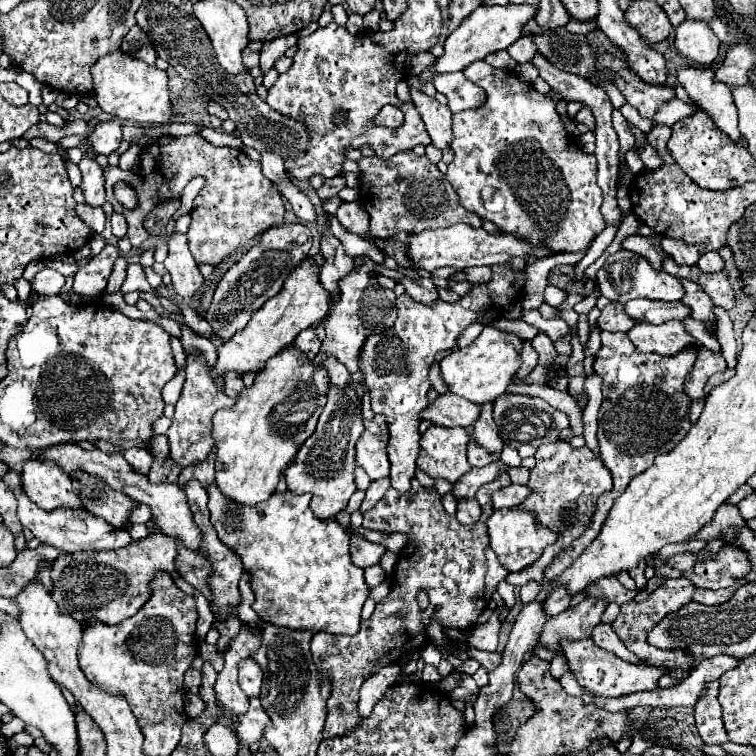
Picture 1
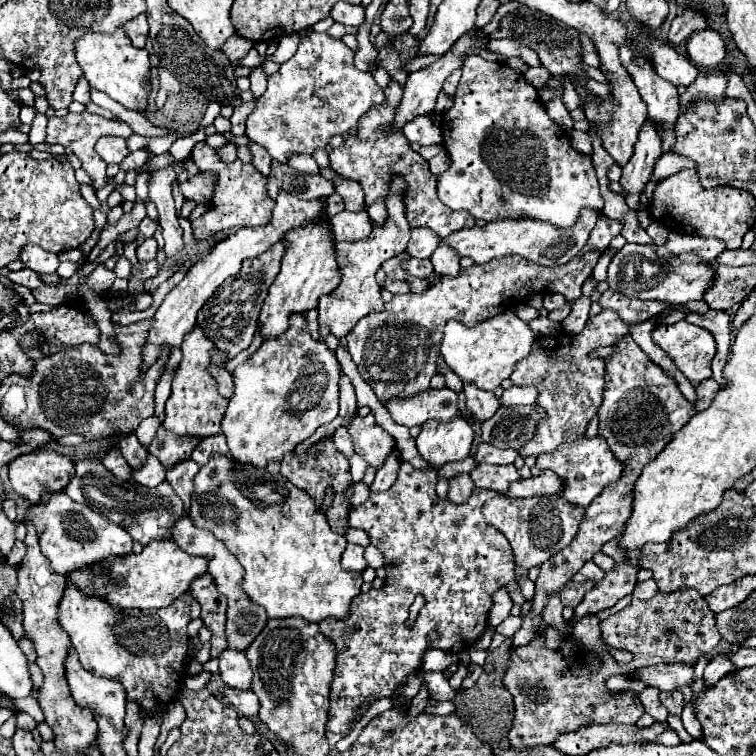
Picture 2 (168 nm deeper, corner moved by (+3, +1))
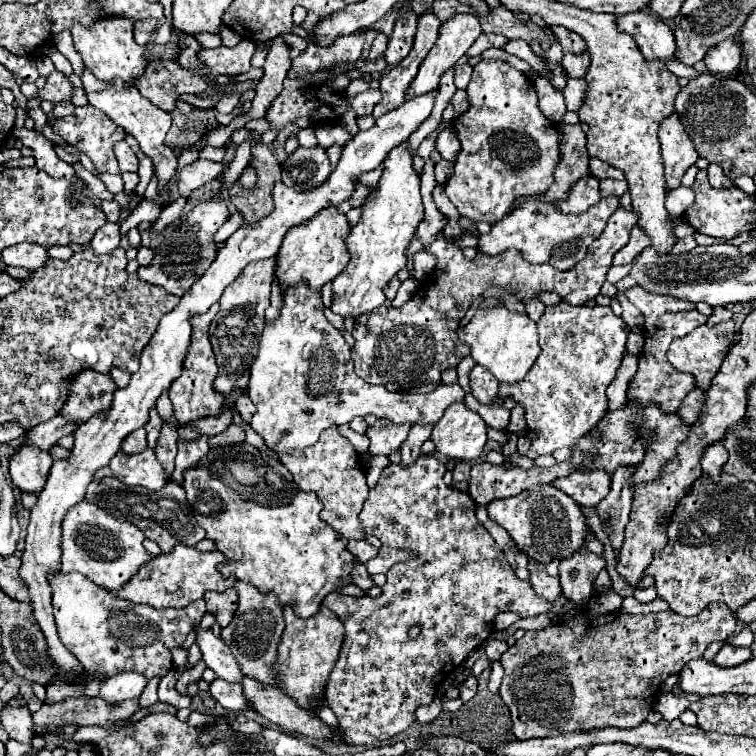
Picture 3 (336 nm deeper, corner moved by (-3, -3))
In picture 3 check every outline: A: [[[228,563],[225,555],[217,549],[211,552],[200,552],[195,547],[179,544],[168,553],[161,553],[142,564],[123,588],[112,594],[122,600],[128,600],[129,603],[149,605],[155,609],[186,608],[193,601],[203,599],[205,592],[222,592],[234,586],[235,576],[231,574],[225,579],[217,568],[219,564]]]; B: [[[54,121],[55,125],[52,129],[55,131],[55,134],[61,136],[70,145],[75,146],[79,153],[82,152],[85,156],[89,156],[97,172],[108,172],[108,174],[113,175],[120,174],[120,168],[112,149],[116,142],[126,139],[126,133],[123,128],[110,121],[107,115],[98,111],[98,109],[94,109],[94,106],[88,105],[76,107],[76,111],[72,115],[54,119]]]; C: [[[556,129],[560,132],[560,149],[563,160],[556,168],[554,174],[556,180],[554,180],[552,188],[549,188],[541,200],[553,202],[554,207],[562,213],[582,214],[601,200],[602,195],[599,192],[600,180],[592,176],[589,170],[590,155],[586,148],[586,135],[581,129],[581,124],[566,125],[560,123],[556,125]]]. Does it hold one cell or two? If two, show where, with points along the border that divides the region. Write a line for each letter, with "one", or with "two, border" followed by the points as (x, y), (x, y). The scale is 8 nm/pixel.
A: one
B: one
C: two, border (590, 175), (581, 176), (568, 189), (563, 198), (557, 198), (553, 202)

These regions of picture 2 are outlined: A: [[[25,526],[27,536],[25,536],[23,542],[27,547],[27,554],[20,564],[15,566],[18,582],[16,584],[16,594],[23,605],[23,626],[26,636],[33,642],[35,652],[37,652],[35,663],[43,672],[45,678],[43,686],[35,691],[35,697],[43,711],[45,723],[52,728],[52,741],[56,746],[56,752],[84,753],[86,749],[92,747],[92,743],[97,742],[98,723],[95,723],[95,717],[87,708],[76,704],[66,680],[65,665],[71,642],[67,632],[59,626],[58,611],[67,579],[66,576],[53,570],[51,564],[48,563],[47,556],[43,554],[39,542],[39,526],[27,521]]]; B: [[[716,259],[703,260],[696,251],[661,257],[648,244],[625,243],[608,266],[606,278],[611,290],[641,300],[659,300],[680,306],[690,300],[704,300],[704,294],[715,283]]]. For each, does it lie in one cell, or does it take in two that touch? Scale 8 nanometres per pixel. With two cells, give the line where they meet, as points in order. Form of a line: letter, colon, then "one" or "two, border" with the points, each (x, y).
A: one
B: one

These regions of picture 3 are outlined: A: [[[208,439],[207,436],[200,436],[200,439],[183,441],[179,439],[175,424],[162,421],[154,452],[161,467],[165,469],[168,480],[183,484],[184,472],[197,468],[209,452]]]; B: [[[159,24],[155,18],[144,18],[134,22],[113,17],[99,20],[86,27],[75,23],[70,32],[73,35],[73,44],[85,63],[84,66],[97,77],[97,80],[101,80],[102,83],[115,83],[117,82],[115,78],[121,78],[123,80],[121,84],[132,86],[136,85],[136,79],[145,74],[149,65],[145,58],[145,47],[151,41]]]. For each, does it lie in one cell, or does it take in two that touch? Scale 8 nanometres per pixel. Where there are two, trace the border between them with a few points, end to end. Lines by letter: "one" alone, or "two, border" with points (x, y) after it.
A: two, border (178, 438), (176, 441), (177, 452), (169, 479)
B: two, border (134, 22), (132, 28), (134, 39), (144, 47)

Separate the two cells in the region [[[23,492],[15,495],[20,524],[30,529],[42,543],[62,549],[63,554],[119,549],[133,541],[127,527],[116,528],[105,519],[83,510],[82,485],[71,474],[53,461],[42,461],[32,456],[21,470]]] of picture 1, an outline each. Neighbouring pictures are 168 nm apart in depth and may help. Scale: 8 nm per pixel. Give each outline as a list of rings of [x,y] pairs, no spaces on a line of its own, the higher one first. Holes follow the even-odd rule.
[[[32,456],[21,470],[21,488],[44,511],[83,510],[82,485],[53,461]]]
[[[21,492],[15,495],[17,500],[17,516],[20,524],[30,529],[34,538],[42,543],[53,545],[54,548],[62,549],[63,554],[76,552],[94,552],[119,549],[133,541],[130,538],[127,527],[116,528],[107,523],[105,519],[79,509],[55,509],[54,511],[44,511],[36,503],[33,503],[26,493]]]

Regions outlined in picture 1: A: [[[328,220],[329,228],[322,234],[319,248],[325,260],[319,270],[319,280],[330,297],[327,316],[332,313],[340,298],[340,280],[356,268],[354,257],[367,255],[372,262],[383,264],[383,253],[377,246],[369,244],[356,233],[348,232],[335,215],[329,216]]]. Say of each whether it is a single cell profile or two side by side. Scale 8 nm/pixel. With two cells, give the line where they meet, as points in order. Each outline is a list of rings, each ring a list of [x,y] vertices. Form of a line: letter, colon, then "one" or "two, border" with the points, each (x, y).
A: two, border (328, 229), (341, 243), (343, 249), (353, 257)

